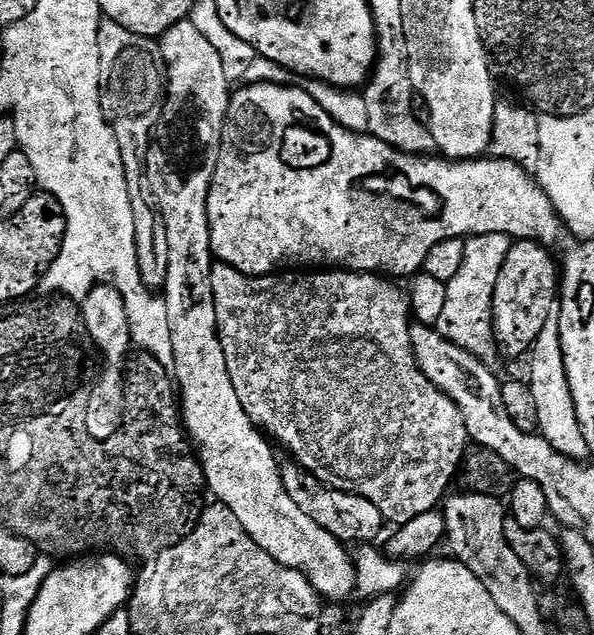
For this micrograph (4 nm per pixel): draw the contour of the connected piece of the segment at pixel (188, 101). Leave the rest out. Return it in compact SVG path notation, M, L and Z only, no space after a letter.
M189 21L172 25L172 29L161 35L160 62L164 68L164 102L162 117L152 139L153 146L159 147L158 171L147 170L146 181L158 208L161 234L166 237L168 277L164 298L168 309L168 329L172 329L172 379L180 396L180 419L184 424L185 434L202 465L209 494L211 491L217 502L236 513L236 521L244 525L248 537L252 537L252 541L256 541L256 545L260 545L260 549L267 551L280 565L295 567L297 571L301 571L323 600L346 601L342 599L348 598L350 594L353 596L356 591L355 560L351 555L349 557L347 548L335 535L316 525L316 521L312 521L312 517L308 517L300 509L300 505L296 505L296 501L288 497L282 484L279 460L274 460L267 436L255 427L248 413L244 413L240 397L236 397L236 385L232 385L232 377L224 361L222 338L218 336L216 301L212 297L210 280L212 252L208 193L222 148L222 127L230 108L232 83L225 79L220 53L212 49L212 43L204 37L204 33L200 33L200 29L196 29L196 25Z

